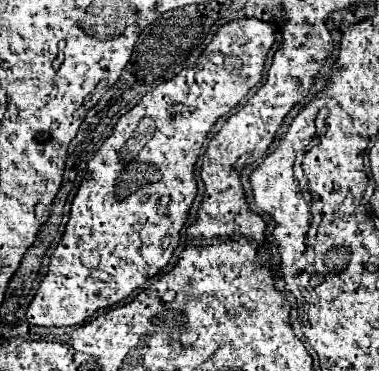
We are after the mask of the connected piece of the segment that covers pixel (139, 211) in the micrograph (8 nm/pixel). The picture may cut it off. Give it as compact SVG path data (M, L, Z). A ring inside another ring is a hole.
M261 19L231 21L217 31L213 41L201 53L199 61L175 77L175 85L157 85L119 119L111 137L87 165L87 169L99 169L99 173L87 171L87 177L83 179L73 199L71 217L65 227L61 245L55 249L49 263L49 273L41 281L41 287L27 309L27 321L31 325L81 325L99 309L115 307L121 299L129 297L169 263L175 247L179 245L179 231L185 225L191 203L197 195L195 161L201 153L201 145L205 143L215 121L237 107L249 89L261 81L265 59L273 45L275 27L271 23ZM165 195L171 197L169 213L159 215L159 199Z

